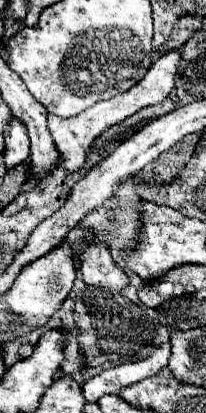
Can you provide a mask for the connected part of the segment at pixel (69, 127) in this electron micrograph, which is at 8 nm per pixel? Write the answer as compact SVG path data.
M171 50L167 54L163 54L157 62L151 64L151 68L147 70L145 78L141 82L137 82L131 90L123 92L123 94L117 94L109 100L103 100L103 102L97 102L93 104L91 108L83 110L81 114L77 116L71 116L71 118L59 118L55 114L49 114L47 118L47 128L53 136L53 144L55 148L59 150L61 158L63 158L63 166L69 170L69 172L79 172L85 162L87 162L87 154L91 152L95 140L105 132L109 130L111 126L127 120L129 116L133 116L135 112L139 112L141 108L145 106L155 106L155 104L161 104L173 90L175 86L175 78L177 78L177 66L181 62L181 52L179 50Z

